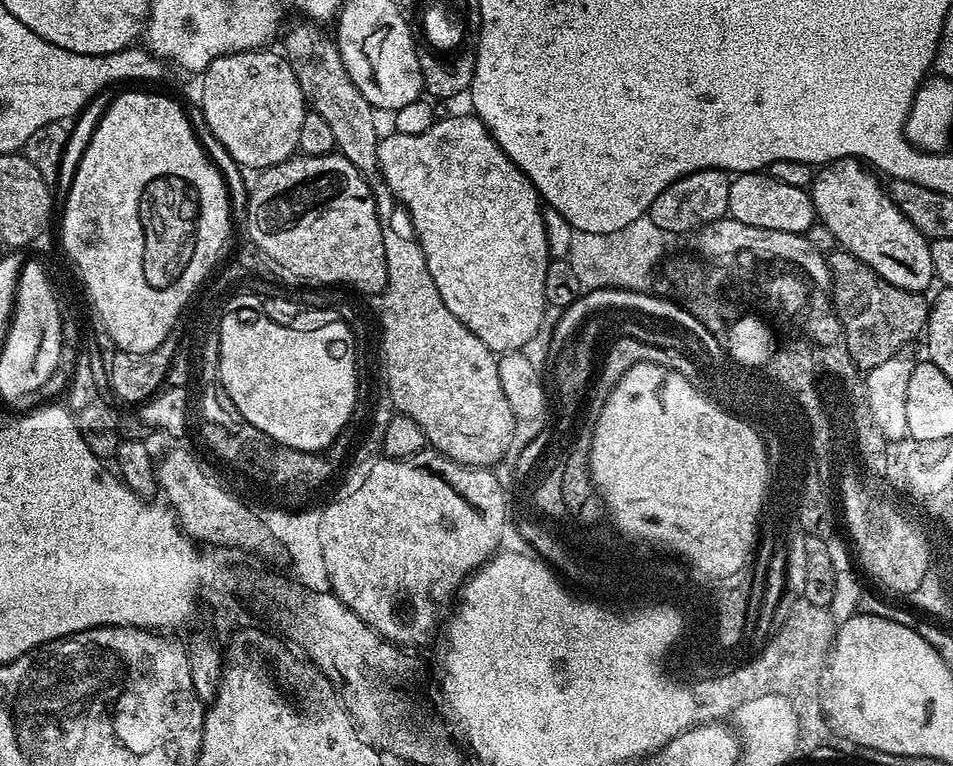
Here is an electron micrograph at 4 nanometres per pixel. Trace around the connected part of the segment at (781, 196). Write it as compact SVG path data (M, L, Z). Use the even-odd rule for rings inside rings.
M763 171L741 172L732 180L728 216L738 222L746 222L746 226L762 226L762 230L786 230L801 234L807 233L808 229L817 223L816 207L812 205L812 197L805 189L783 184Z

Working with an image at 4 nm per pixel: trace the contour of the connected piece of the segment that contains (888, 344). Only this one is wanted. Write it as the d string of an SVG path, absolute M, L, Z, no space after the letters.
M843 250L827 253L828 268L832 272L832 289L836 292L836 313L844 324L849 350L854 362L869 369L894 358L905 351L904 347L925 331L930 300L927 295L902 290L886 282L866 262L854 258Z

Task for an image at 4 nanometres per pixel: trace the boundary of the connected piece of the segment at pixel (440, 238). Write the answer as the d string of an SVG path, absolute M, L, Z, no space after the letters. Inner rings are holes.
M474 114L468 116L452 116L449 120L440 120L429 126L425 132L396 132L393 136L385 135L378 146L378 162L380 173L384 176L384 183L388 185L397 200L404 205L410 214L412 225L416 231L418 242L422 246L422 254L426 254L426 266L430 266L430 278L434 278L434 286L438 286L438 294L442 294L442 302L446 302L450 314L458 318L491 352L503 354L518 352L534 339L538 330L543 326L544 311L547 305L546 298L546 270L550 261L546 246L546 226L544 225L544 208L536 187L506 158L502 146L494 142L490 130Z

